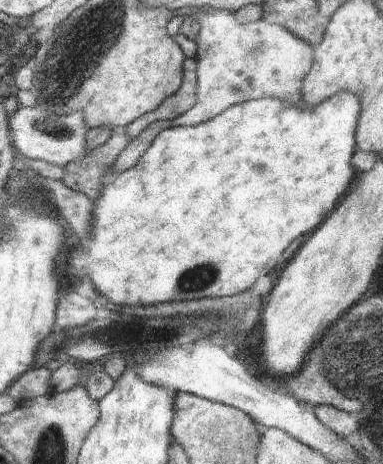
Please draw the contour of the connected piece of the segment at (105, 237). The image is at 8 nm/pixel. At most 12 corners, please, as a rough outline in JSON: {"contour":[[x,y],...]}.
{"contour":[[361,101],[163,129],[67,277],[235,297],[334,212]]}

